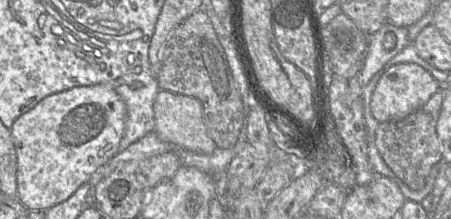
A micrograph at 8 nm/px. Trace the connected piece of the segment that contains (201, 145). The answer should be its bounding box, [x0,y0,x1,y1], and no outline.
[154,89,217,155]

